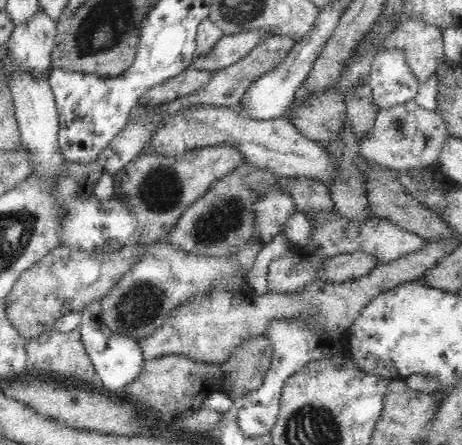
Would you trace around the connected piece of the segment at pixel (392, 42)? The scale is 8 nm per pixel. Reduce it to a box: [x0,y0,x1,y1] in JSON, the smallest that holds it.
[383,19,445,84]

